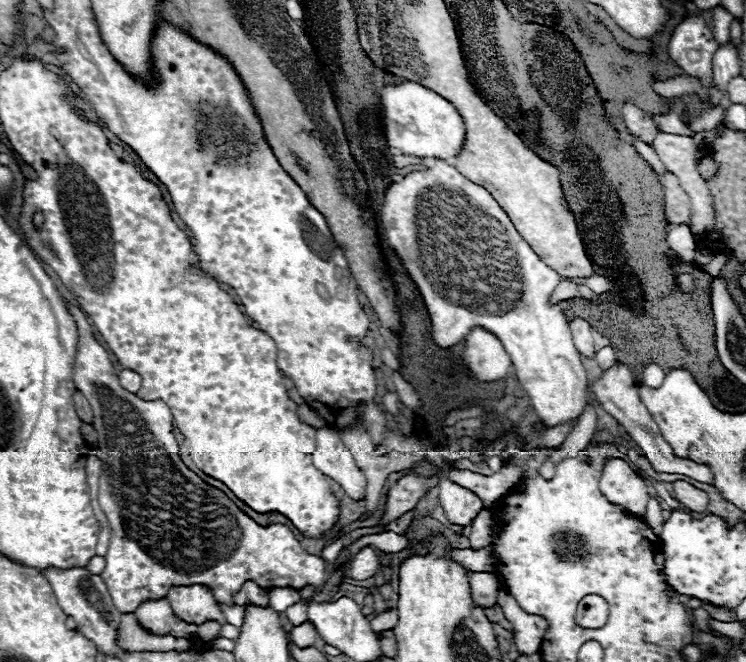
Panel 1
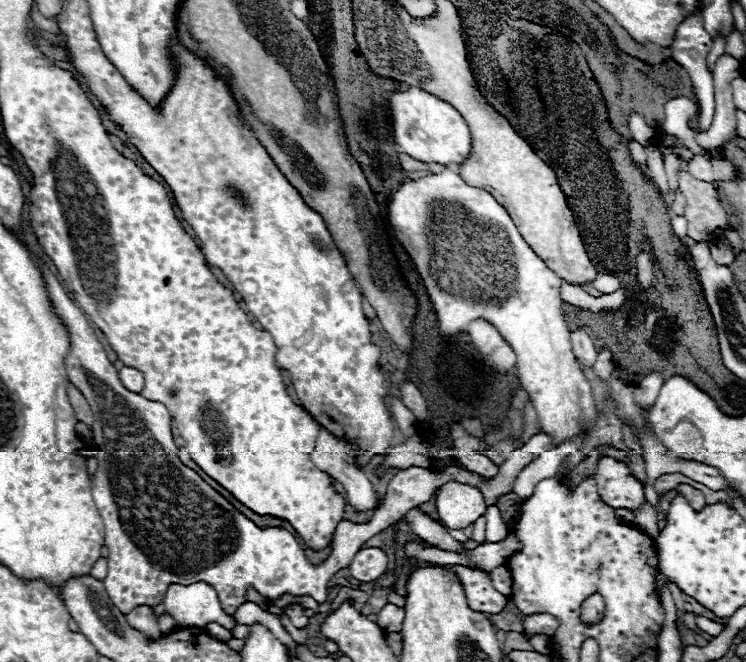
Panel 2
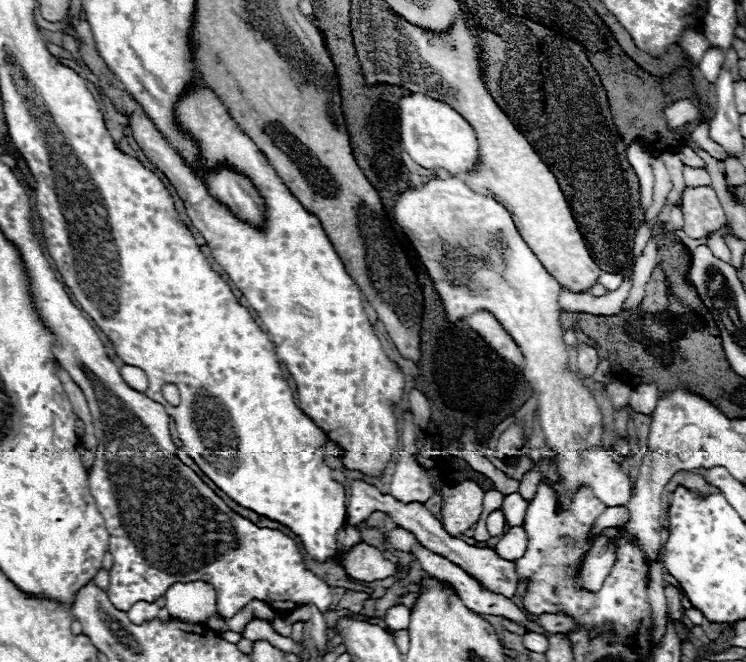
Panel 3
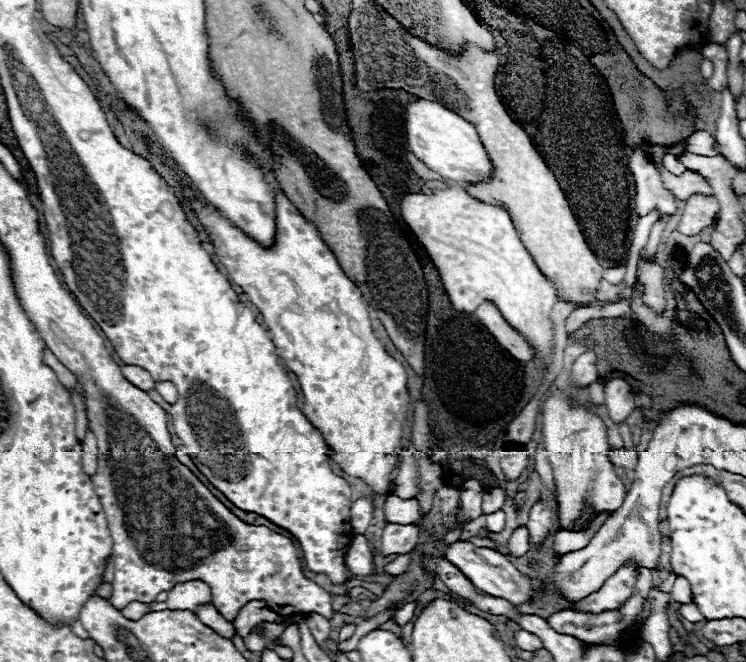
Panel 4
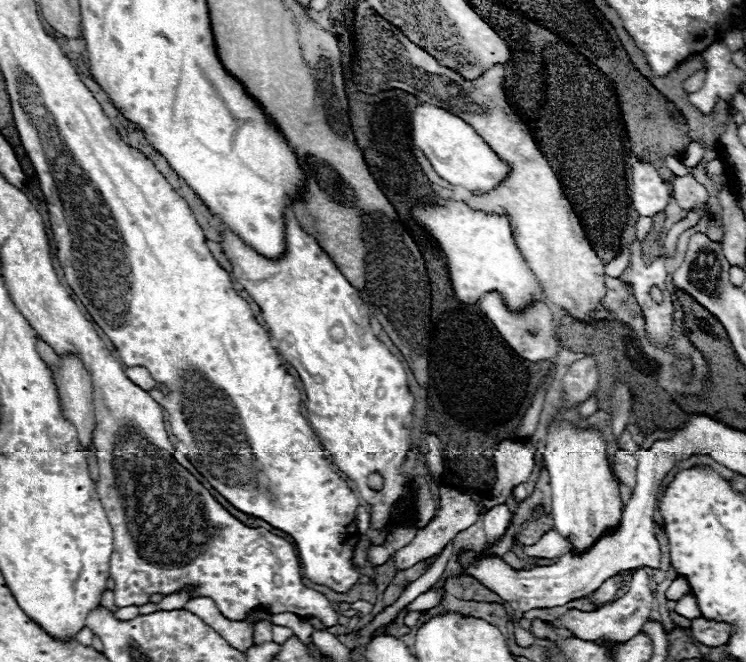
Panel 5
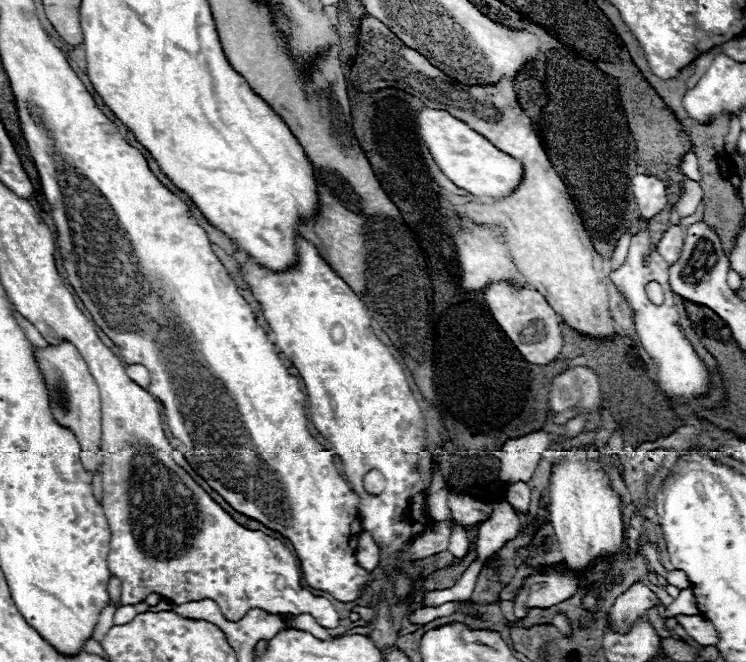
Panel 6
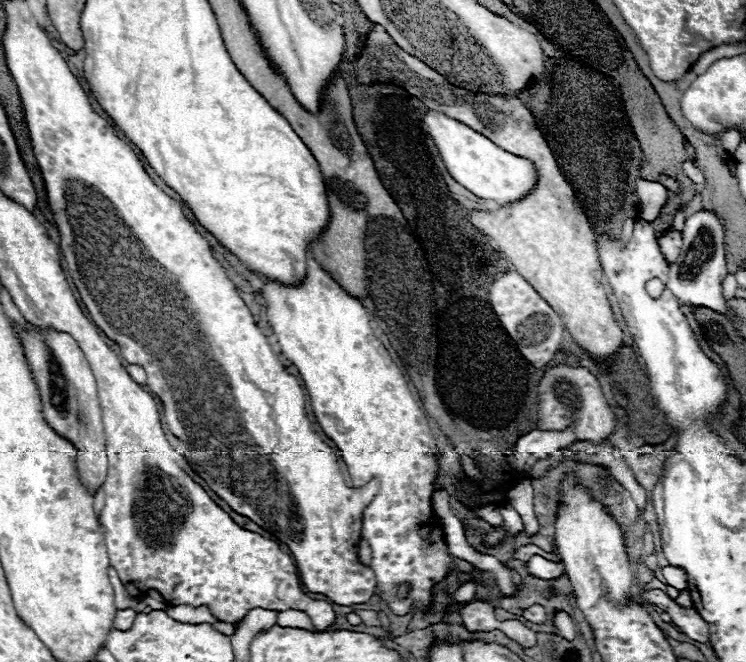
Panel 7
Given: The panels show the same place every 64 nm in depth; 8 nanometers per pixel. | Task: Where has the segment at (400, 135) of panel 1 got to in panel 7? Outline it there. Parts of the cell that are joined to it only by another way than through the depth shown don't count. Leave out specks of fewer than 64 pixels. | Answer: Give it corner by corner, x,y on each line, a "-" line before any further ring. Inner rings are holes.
428,110
422,116
422,128
434,140
438,154
440,154
442,162
446,164
446,170
450,172
450,176
460,186
464,186
466,190
476,194
478,198
494,200
498,206
504,206
508,202
520,200
534,186
536,172
534,172
534,166
530,160
508,154
506,150
500,150
494,142
490,142
482,134
474,132
466,124
462,124
442,112

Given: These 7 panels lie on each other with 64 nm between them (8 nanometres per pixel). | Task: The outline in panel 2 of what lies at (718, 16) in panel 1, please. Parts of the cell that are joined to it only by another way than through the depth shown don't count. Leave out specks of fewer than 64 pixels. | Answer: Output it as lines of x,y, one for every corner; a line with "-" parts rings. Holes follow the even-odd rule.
718,34
718,36
714,38
714,46
712,46
712,52
708,54
708,66
710,66
710,70
712,70
712,64
716,62
716,58
718,58
720,54
724,54
724,48
726,48
726,42
724,42
724,38

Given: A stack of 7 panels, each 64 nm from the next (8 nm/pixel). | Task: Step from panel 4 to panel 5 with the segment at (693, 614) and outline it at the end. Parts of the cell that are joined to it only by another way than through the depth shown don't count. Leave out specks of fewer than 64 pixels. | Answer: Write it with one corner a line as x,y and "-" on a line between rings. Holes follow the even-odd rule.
688,594
688,596
684,596
682,600
678,600
678,604
676,604
676,612
678,612
680,616
688,618
688,620
696,618
696,612
694,612
694,616
692,616
692,600
694,600
694,596

